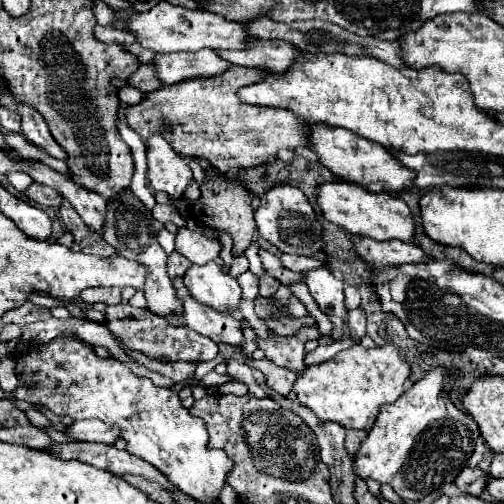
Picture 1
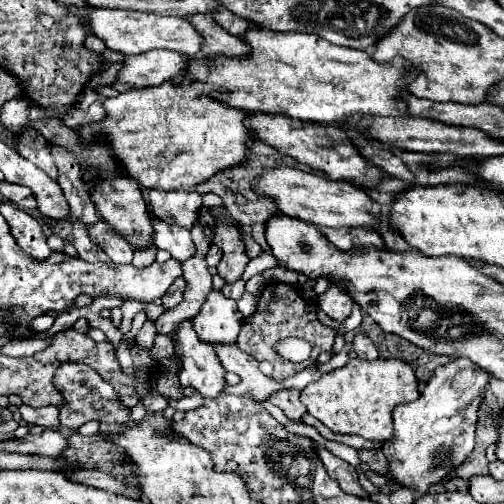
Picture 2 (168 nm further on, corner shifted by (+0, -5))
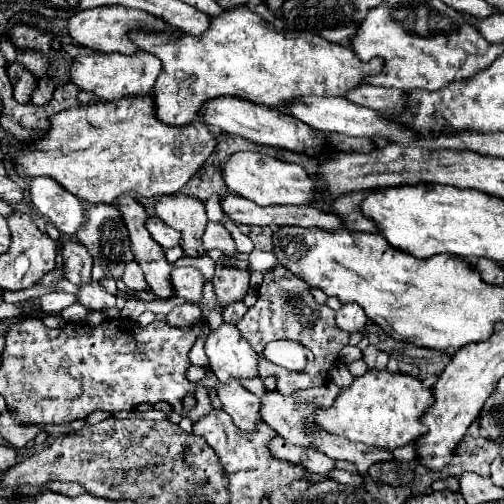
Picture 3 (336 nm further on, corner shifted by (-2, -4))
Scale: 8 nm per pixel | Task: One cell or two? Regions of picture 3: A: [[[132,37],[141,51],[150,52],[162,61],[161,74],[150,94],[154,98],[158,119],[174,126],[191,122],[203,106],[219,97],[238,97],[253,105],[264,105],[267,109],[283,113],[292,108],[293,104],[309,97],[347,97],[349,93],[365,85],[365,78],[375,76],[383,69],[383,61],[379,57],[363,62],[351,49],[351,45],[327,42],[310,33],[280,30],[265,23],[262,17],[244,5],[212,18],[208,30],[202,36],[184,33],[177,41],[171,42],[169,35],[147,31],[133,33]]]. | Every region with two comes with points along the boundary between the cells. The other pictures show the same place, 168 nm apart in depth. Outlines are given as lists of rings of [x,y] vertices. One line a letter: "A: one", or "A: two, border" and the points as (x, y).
A: one

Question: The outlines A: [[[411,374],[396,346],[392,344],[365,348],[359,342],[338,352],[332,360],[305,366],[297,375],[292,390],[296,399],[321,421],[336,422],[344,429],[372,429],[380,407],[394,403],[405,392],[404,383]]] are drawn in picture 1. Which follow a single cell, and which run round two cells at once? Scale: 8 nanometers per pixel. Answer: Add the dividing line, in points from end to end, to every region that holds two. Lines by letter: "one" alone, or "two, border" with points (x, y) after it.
A: one

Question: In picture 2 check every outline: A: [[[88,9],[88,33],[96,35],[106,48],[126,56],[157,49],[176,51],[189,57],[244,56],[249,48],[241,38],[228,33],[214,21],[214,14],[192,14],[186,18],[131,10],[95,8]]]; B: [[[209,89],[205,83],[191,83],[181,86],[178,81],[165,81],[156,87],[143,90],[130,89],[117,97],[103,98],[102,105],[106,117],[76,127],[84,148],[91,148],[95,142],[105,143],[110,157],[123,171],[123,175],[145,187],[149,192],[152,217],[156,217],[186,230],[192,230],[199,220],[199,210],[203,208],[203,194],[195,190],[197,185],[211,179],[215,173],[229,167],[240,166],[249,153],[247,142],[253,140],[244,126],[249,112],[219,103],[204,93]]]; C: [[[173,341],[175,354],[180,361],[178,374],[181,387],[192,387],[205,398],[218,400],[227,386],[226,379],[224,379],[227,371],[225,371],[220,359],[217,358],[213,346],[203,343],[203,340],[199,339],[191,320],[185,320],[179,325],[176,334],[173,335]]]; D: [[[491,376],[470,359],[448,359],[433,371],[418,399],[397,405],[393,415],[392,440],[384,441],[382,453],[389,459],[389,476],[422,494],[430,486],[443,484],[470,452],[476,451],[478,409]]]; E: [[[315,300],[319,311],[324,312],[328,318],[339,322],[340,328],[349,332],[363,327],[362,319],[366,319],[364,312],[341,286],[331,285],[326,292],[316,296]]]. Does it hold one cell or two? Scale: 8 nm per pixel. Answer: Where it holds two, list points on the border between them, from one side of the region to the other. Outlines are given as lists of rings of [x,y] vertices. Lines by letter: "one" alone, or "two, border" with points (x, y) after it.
A: two, border (184, 19), (201, 37), (200, 54)
B: two, border (148, 190), (150, 188), (164, 191), (194, 190)
C: one
D: one
E: two, border (354, 303), (349, 311), (350, 313), (339, 322)

